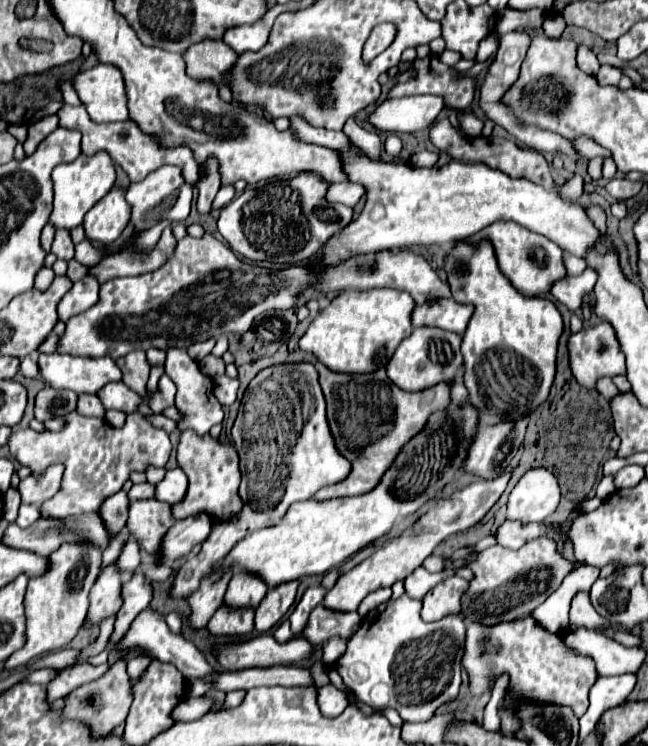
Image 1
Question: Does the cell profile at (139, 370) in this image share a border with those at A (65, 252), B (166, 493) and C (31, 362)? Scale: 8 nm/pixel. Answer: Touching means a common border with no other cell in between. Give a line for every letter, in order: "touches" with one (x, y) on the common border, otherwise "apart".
A: apart
B: apart
C: apart

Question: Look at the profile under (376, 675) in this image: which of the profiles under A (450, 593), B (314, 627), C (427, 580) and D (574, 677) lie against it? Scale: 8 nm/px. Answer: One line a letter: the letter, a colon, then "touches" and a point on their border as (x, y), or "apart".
A: touches (435, 620)
B: touches (354, 632)
C: touches (411, 596)
D: touches (464, 644)

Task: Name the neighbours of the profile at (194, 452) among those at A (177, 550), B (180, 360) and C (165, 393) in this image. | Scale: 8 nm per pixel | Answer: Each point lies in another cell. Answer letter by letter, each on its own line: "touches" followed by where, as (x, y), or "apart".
A: touches (198, 513)
B: touches (194, 432)
C: apart

